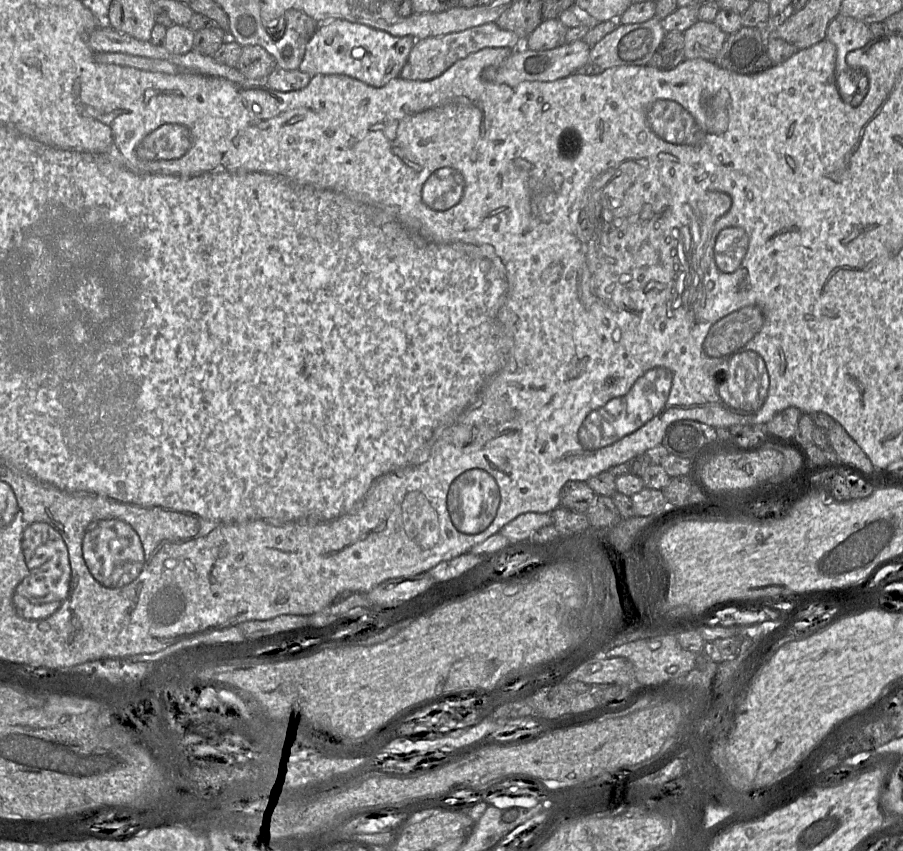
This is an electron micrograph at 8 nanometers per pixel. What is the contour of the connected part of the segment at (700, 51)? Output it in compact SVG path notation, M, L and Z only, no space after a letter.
M697 21L684 34L685 59L714 61L727 38L714 22Z

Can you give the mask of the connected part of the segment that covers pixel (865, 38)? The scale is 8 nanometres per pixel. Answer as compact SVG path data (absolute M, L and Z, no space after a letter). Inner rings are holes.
M839 13L829 23L825 39L836 47L836 81L838 81L839 72L847 70L847 54L864 47L873 37L868 24Z

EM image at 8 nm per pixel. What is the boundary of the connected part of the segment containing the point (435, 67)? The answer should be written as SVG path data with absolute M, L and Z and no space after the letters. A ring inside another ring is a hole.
M486 23L461 32L416 40L400 77L405 80L431 80L449 69L455 62L484 48L507 48L516 50L522 46L522 39L511 31L498 27L496 23Z

